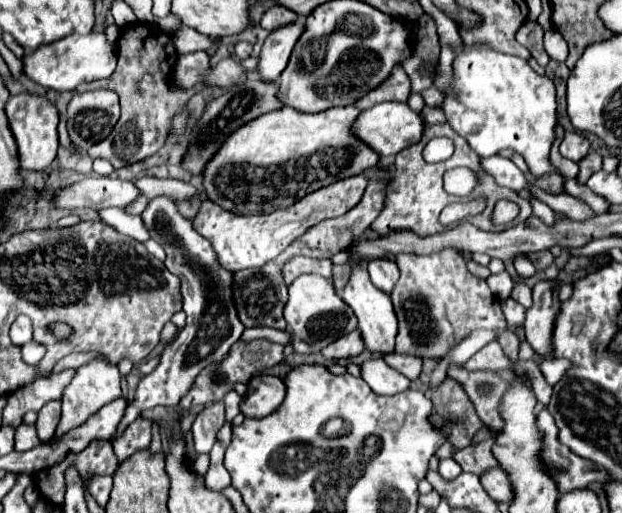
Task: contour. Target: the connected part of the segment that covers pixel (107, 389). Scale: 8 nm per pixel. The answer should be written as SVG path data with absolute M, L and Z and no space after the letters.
M90 360L88 364L80 366L72 378L72 382L64 388L62 396L62 418L56 428L56 434L64 434L76 426L80 426L84 420L88 420L94 412L98 412L104 404L116 400L120 396L120 372L114 364L104 360Z

